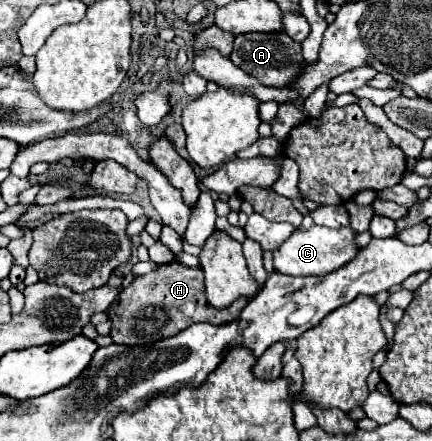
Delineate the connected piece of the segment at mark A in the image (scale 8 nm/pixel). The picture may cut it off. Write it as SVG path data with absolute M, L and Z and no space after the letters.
M286 31L274 33L246 33L238 35L234 41L234 49L230 61L240 67L246 75L258 79L266 87L290 89L294 81L298 81L306 69L306 61L302 57L302 43L294 41Z

